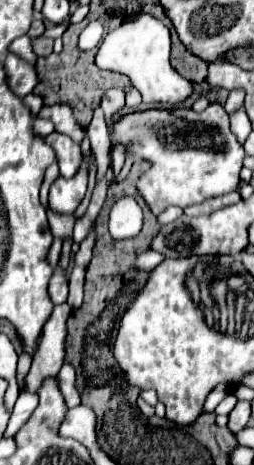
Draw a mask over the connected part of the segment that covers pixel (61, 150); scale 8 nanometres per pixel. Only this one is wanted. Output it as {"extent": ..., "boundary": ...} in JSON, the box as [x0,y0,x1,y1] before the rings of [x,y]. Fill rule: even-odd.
{"extent":[45,133,83,177],"boundary":[[[51,133],[45,139],[57,151],[57,161],[59,161],[59,167],[61,167],[61,175],[71,177],[73,173],[77,173],[79,167],[81,167],[81,159],[83,159],[81,147],[71,137],[61,135],[61,133]]]}

